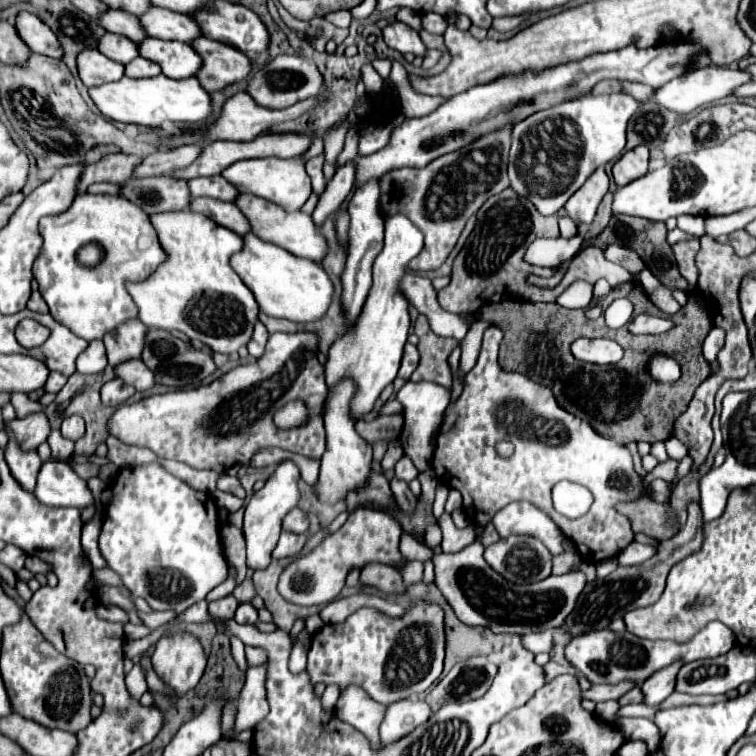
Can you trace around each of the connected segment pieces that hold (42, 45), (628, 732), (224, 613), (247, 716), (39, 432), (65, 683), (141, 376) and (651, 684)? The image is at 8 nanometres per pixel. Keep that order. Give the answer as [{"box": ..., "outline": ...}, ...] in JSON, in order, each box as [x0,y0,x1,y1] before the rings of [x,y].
[{"box":[15,12,63,58],"outline":[[[19,12],[15,28],[19,32],[19,36],[23,38],[23,42],[37,54],[45,54],[51,58],[61,58],[63,56],[63,48],[59,46],[59,40],[55,38],[53,30],[41,22],[35,14],[29,12]]]},{"box":[617,718,661,752],"outline":[[[621,718],[617,722],[619,730],[627,740],[641,740],[647,744],[649,752],[655,752],[659,748],[661,736],[655,724],[651,724],[649,718]]]},{"box":[209,594,239,618],"outline":[[[229,594],[229,596],[225,596],[225,598],[213,600],[213,602],[209,604],[209,612],[211,612],[213,616],[217,616],[217,618],[233,618],[237,606],[239,606],[237,598],[235,598],[233,594]]]},{"box":[235,662,269,732],"outline":[[[267,662],[261,666],[251,666],[247,670],[245,686],[239,694],[239,706],[237,706],[237,720],[235,730],[241,732],[245,728],[255,728],[259,720],[269,712],[267,698],[265,698],[265,678],[267,678]]]},{"box":[5,412,49,450],"outline":[[[33,412],[17,422],[5,422],[13,432],[17,442],[25,448],[25,450],[35,450],[41,442],[47,440],[49,434],[49,418],[45,416],[45,412]]]},{"box":[1,618,93,734],"outline":[[[25,618],[15,626],[3,630],[1,648],[1,676],[5,680],[7,694],[11,698],[13,710],[23,718],[35,720],[47,728],[59,728],[77,734],[91,724],[93,690],[83,666],[71,658],[59,654]]]},{"box":[115,360,157,392],"outline":[[[129,360],[129,362],[123,362],[115,368],[115,374],[117,378],[121,378],[123,382],[135,386],[135,390],[139,392],[145,392],[145,390],[151,390],[157,382],[155,382],[155,376],[151,374],[151,370],[147,370],[147,366],[143,364],[143,360]]]},{"box":[641,662,683,706],"outline":[[[675,662],[659,672],[655,672],[651,678],[647,678],[643,684],[641,684],[641,690],[643,690],[643,704],[645,706],[659,706],[675,688],[675,676],[679,672],[683,664],[681,662]]]}]

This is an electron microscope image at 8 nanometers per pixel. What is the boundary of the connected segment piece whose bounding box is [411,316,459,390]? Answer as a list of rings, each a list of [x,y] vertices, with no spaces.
[[[417,320],[415,322],[415,334],[419,336],[419,352],[421,352],[421,362],[417,366],[417,370],[413,372],[411,380],[413,382],[435,382],[445,386],[447,390],[453,388],[453,376],[451,376],[451,368],[447,364],[447,358],[451,354],[451,350],[455,346],[459,346],[459,342],[455,338],[439,338],[439,336],[431,336],[431,326],[427,320]]]

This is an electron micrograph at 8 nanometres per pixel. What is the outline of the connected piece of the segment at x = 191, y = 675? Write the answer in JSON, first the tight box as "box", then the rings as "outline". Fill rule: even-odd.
{"box":[151,632,207,696],"outline":[[[179,632],[163,636],[157,642],[151,662],[155,672],[171,688],[175,688],[177,696],[181,696],[187,690],[195,688],[201,680],[207,666],[207,654],[195,634]]]}

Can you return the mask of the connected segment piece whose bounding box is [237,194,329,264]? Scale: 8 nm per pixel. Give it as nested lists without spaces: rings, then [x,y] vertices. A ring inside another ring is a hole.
[[[241,194],[237,198],[237,206],[247,216],[247,220],[251,222],[253,234],[257,234],[261,240],[267,240],[271,244],[287,248],[291,254],[295,254],[299,258],[313,260],[317,264],[321,264],[325,260],[325,256],[329,252],[329,244],[327,244],[325,236],[319,234],[319,230],[313,224],[309,214],[305,214],[301,210],[287,212],[283,206],[275,206],[273,202],[267,202],[265,198],[259,198],[259,196],[253,196],[253,194]]]

